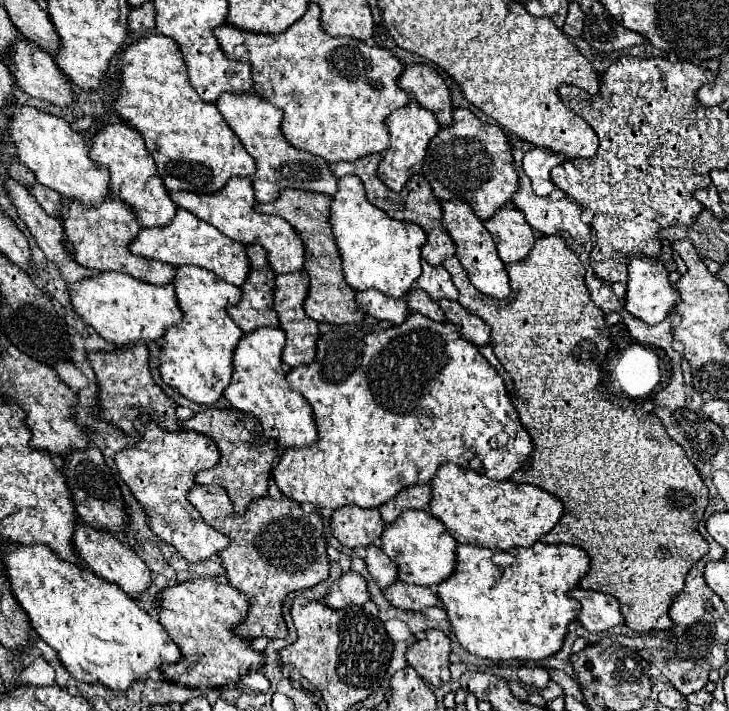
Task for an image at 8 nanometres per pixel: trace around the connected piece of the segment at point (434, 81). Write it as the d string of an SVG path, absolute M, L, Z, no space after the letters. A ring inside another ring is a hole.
M405 64L397 86L411 98L415 98L423 108L433 112L441 126L449 124L453 106L449 98L449 88L445 86L437 70L427 64Z

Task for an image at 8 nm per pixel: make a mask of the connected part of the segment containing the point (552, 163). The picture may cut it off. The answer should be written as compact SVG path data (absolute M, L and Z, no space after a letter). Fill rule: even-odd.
M531 148L523 156L523 170L529 176L531 188L537 196L549 196L549 192L555 190L555 184L551 182L549 172L563 160L565 160L563 156L547 152L545 148Z

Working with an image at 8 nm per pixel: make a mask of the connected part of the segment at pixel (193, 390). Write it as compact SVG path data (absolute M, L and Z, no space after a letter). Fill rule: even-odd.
M193 266L177 268L173 288L183 318L181 322L165 328L159 352L161 380L167 386L177 388L181 396L195 404L215 404L231 380L233 350L243 336L241 328L237 328L225 312L229 304L237 304L237 300L241 300L241 290L233 284L225 284L225 280L213 276L213 272Z

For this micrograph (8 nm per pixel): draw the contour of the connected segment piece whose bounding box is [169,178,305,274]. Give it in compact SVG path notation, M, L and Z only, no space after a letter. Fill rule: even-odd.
M231 178L225 184L225 188L215 194L169 192L169 198L175 202L177 208L183 208L191 212L193 216L197 216L199 220L215 226L219 232L223 232L231 240L241 242L241 244L263 246L267 252L267 262L275 274L289 274L289 272L297 272L303 268L305 254L303 254L303 244L297 232L293 232L293 228L289 228L289 224L285 224L285 220L277 216L265 216L265 214L253 212L253 204L257 200L253 196L253 184L249 178Z

